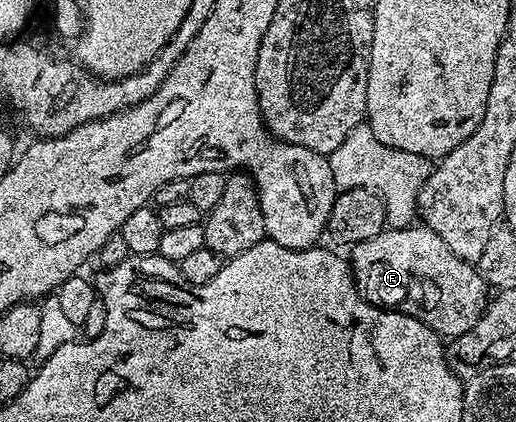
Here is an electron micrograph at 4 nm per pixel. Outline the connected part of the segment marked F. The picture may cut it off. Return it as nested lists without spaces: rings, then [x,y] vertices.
[[[386,227],[374,239],[366,239],[366,243],[351,246],[350,264],[352,279],[356,282],[356,290],[370,304],[383,307],[389,311],[405,313],[407,317],[426,323],[442,339],[451,339],[458,335],[466,335],[478,323],[485,309],[490,304],[490,286],[480,274],[473,262],[464,261],[433,229],[427,227],[409,227],[393,229]]]

